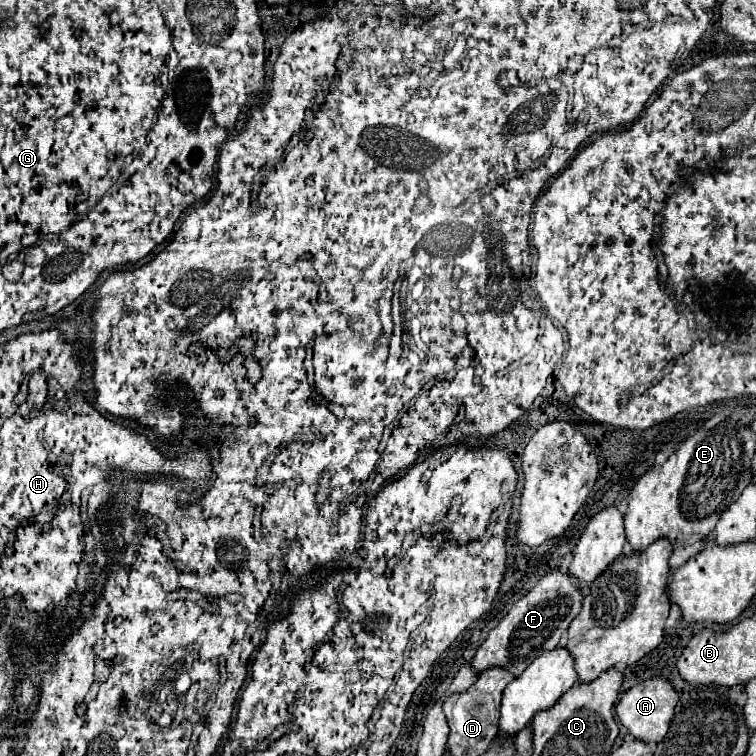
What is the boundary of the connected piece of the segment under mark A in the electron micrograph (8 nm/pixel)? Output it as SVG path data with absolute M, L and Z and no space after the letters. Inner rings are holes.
M654 676L624 692L616 706L616 714L620 722L628 728L628 732L632 732L636 738L642 738L646 742L660 742L666 736L666 730L670 728L676 704L678 704L678 692L672 686L672 682L662 676Z

